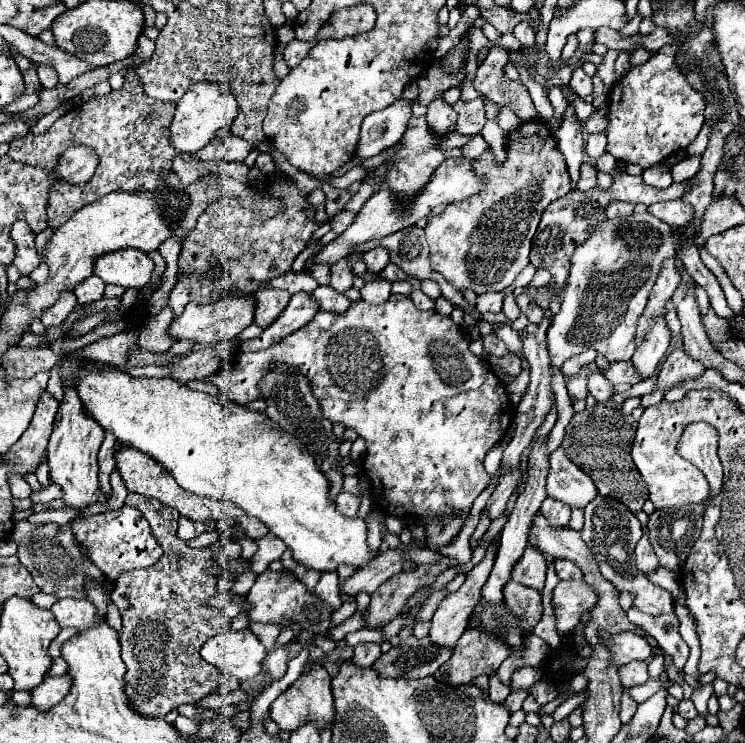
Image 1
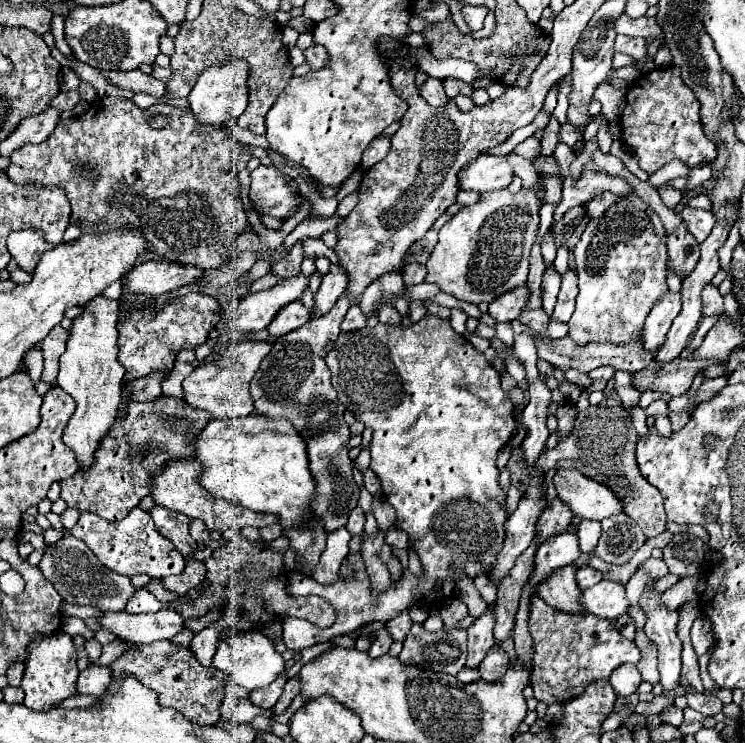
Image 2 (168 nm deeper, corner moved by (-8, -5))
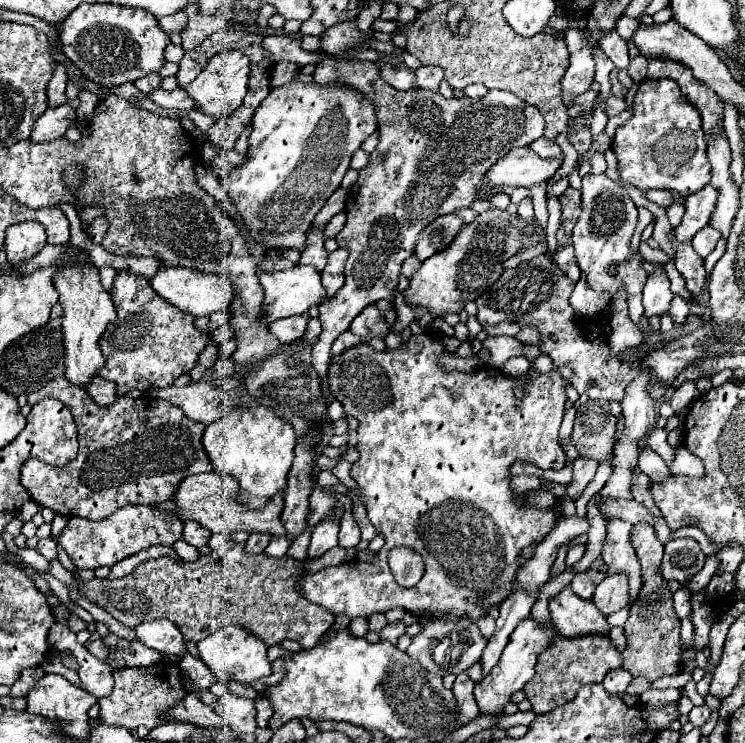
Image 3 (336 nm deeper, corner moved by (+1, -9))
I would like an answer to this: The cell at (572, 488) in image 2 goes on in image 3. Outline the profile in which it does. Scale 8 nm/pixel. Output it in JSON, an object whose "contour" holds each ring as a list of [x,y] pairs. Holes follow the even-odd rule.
{"contour":[[[600,492],[594,496],[596,496],[596,506],[598,506],[600,514],[610,520],[618,518],[618,520],[626,520],[630,524],[638,524],[638,522],[654,524],[652,514],[636,500],[610,500],[610,498],[604,498]]]}

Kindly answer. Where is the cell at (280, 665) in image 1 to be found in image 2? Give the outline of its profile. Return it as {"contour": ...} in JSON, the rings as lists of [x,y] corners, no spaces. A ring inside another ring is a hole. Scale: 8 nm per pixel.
{"contour":[[[281,674],[281,676],[279,676],[275,682],[271,682],[269,686],[249,692],[249,700],[251,700],[255,706],[259,706],[259,708],[273,708],[273,706],[277,704],[277,700],[279,700],[281,692],[283,692],[283,684],[285,684],[285,682],[287,682],[287,678],[285,678],[285,674]]]}

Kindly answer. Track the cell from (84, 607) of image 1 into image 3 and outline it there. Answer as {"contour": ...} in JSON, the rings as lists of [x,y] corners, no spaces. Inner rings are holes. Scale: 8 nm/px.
{"contour":[[[148,620],[148,622],[134,626],[132,630],[134,630],[138,642],[142,642],[144,646],[154,648],[158,652],[182,656],[186,650],[182,634],[178,632],[176,624],[172,624],[170,620]]]}

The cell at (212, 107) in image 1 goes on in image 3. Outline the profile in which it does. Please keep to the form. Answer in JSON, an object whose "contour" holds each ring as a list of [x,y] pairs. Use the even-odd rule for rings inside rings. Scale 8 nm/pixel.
{"contour":[[[230,50],[230,52],[222,52],[216,54],[206,68],[200,72],[198,78],[194,78],[188,86],[186,92],[188,96],[194,100],[194,106],[198,112],[204,112],[208,116],[228,116],[232,114],[236,108],[242,106],[242,100],[246,96],[246,84],[248,84],[248,58],[238,52],[238,50]]]}

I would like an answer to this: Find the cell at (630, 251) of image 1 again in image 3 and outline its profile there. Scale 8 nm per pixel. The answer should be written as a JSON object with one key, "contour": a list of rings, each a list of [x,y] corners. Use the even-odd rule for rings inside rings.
{"contour":[[[586,174],[582,178],[582,216],[572,230],[572,246],[576,264],[592,290],[606,292],[610,296],[616,296],[620,290],[626,292],[626,296],[642,292],[648,280],[648,274],[642,268],[644,258],[640,252],[632,252],[630,248],[636,224],[638,210],[626,188],[608,180],[604,174]]]}

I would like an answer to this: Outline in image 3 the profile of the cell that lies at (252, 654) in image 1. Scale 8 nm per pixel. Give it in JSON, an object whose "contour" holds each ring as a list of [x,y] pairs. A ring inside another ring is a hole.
{"contour":[[[228,626],[224,630],[200,640],[198,652],[200,652],[202,662],[218,676],[218,680],[222,684],[236,680],[236,682],[250,686],[254,680],[260,680],[260,678],[266,678],[272,674],[272,668],[270,668],[270,662],[266,656],[266,646],[254,634],[250,634],[238,626]]]}

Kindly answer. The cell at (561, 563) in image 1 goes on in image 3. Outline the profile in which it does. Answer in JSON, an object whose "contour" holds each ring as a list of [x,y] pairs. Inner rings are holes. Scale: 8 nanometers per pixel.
{"contour":[[[586,570],[586,572],[576,574],[570,586],[572,586],[572,590],[574,590],[580,598],[590,600],[592,594],[594,594],[594,588],[596,588],[604,578],[606,578],[606,574],[600,572],[600,570]]]}

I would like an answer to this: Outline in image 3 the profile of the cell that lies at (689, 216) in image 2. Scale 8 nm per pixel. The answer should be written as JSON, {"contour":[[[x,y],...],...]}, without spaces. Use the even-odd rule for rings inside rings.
{"contour":[[[706,226],[706,228],[702,228],[702,230],[698,230],[698,232],[694,234],[692,246],[694,246],[694,250],[696,250],[702,258],[706,258],[706,256],[714,250],[714,246],[716,246],[718,240],[720,240],[720,238],[718,238],[718,232],[714,232],[714,228]]]}

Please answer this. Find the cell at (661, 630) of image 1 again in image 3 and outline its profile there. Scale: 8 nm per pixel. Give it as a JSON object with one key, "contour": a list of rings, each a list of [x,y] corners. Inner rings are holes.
{"contour":[[[702,704],[702,706],[694,706],[688,716],[690,716],[690,722],[692,722],[694,726],[702,726],[702,724],[710,718],[710,712],[712,712],[712,710],[710,710],[706,704]]]}

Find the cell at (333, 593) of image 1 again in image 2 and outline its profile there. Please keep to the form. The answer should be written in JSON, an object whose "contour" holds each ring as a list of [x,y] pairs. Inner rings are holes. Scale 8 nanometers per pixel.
{"contour":[[[345,526],[327,534],[327,546],[319,558],[319,566],[313,568],[315,580],[319,580],[321,584],[331,584],[337,580],[339,566],[349,552],[349,546],[347,546],[349,540],[351,540],[351,534],[347,532]]]}

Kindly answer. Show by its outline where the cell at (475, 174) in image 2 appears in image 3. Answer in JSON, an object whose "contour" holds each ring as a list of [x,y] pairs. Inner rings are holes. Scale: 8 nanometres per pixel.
{"contour":[[[512,148],[504,158],[500,158],[484,176],[488,186],[524,186],[532,188],[546,182],[560,168],[560,160],[544,160],[530,148]]]}

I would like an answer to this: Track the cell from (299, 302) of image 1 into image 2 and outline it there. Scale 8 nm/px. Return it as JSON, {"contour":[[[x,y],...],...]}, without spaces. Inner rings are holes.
{"contour":[[[331,264],[329,274],[323,276],[319,292],[315,294],[317,310],[313,312],[313,318],[323,316],[325,312],[329,312],[335,306],[335,302],[339,300],[339,296],[343,296],[345,288],[347,288],[347,282],[349,282],[347,272],[339,264]]]}

